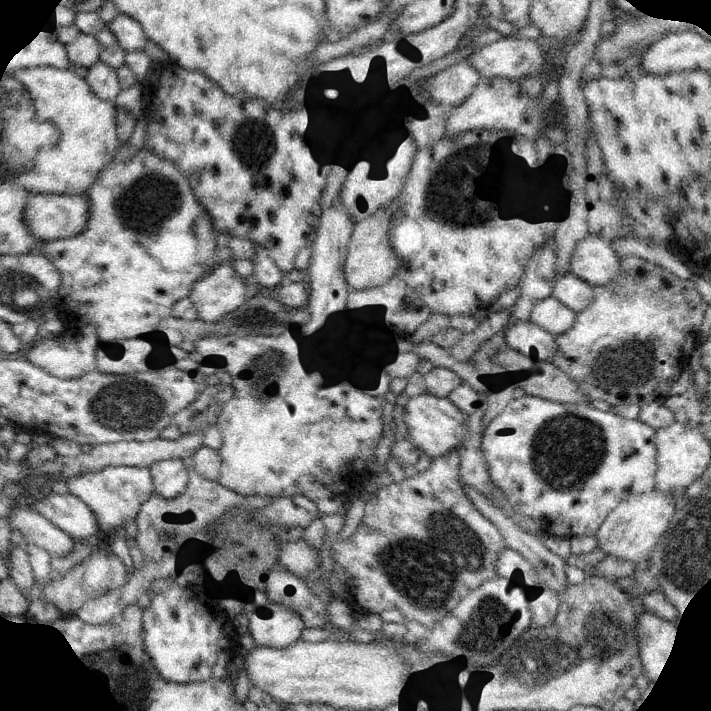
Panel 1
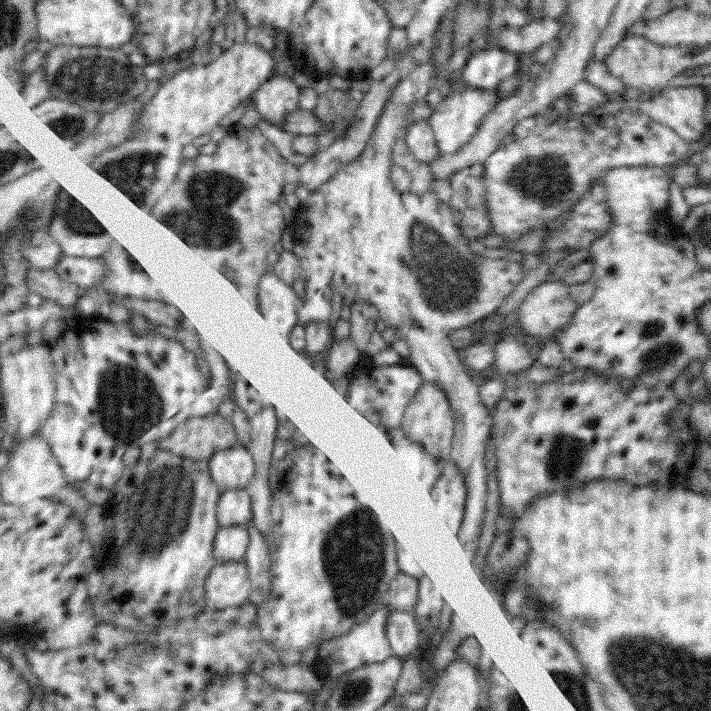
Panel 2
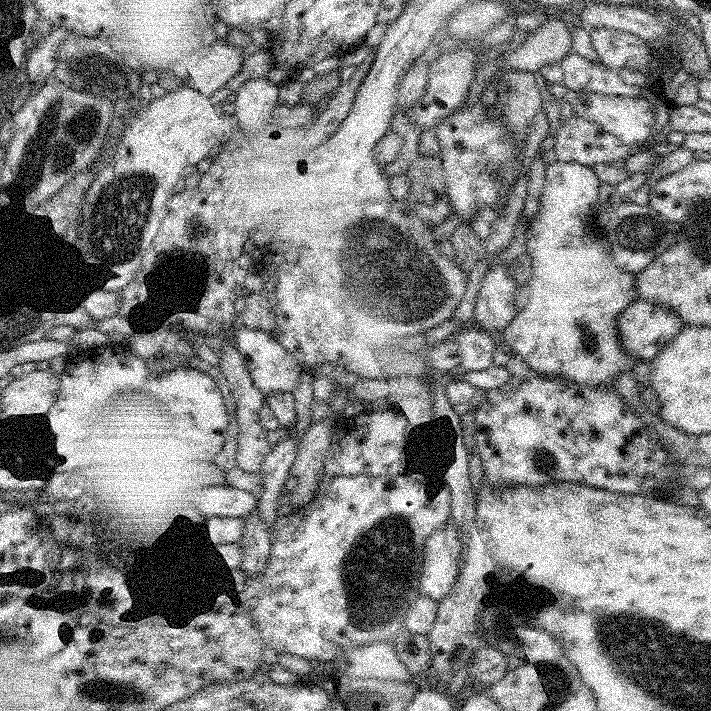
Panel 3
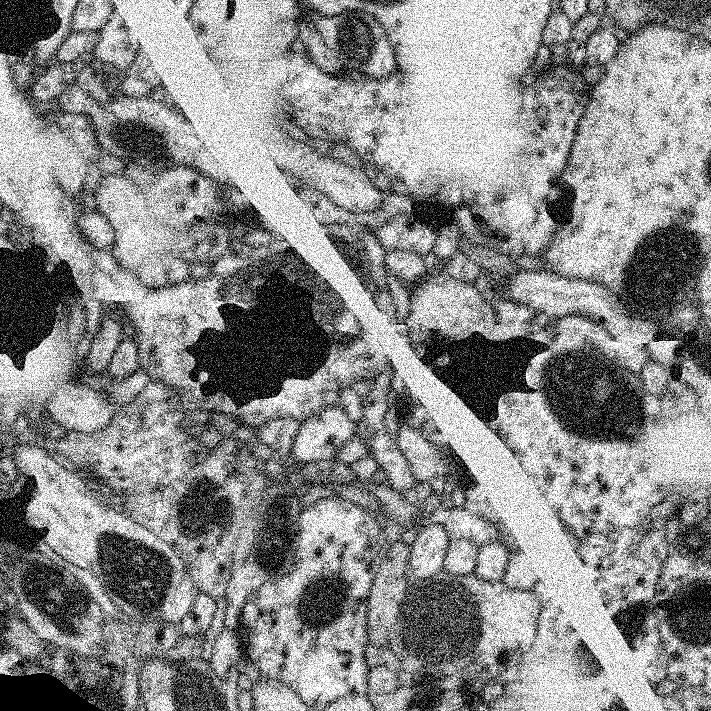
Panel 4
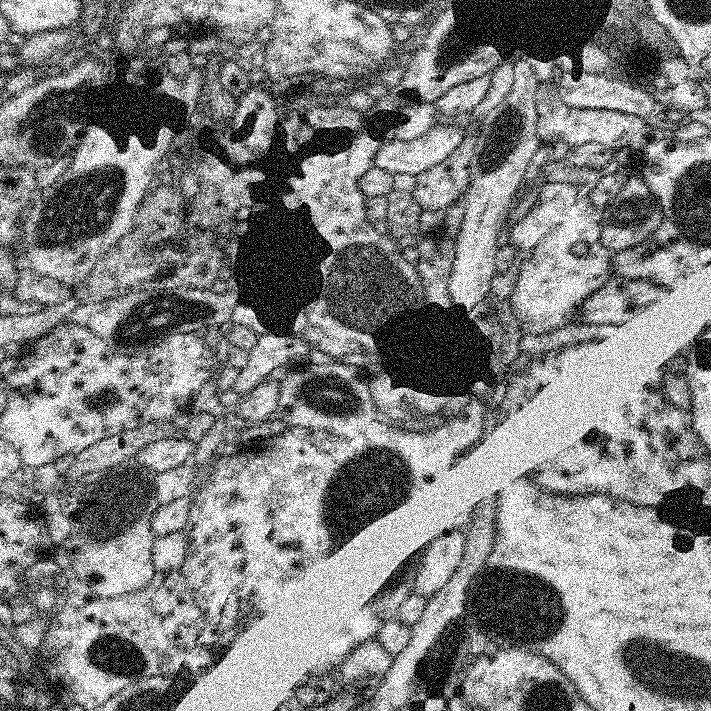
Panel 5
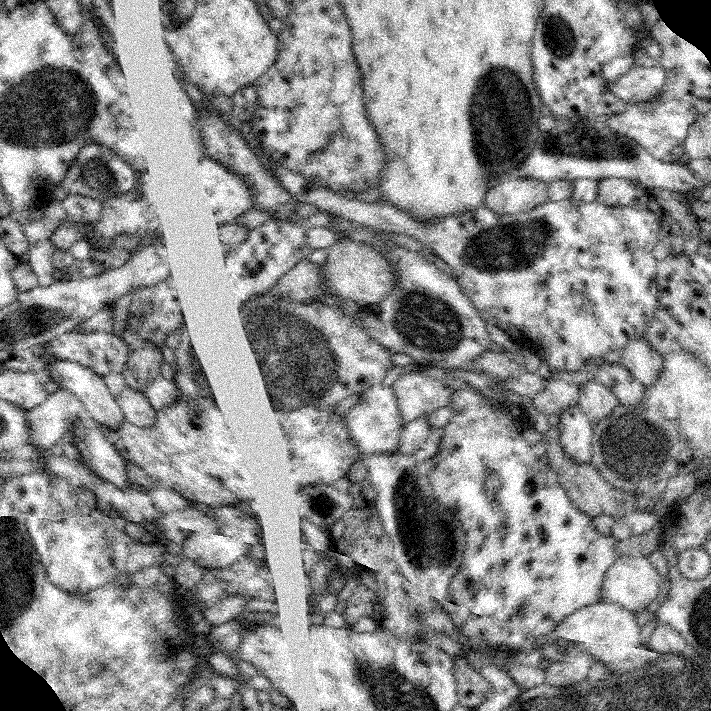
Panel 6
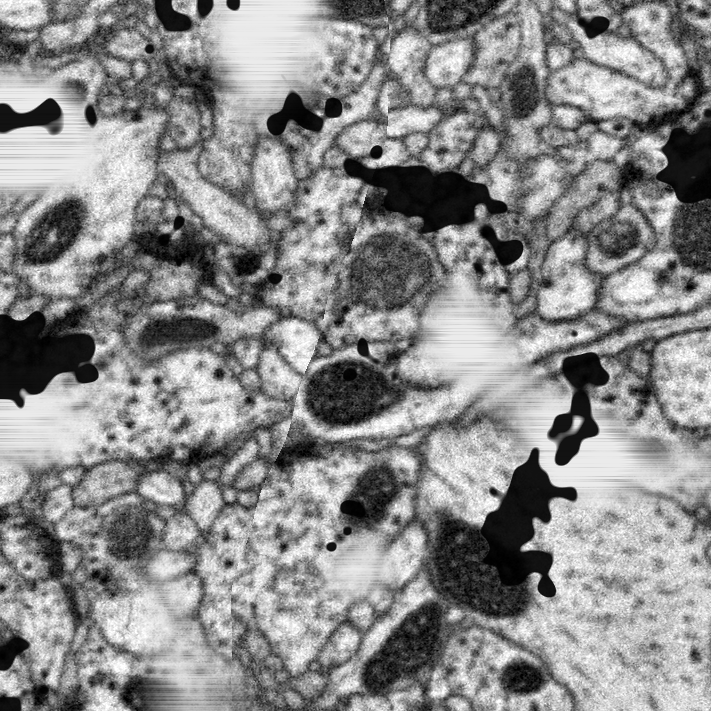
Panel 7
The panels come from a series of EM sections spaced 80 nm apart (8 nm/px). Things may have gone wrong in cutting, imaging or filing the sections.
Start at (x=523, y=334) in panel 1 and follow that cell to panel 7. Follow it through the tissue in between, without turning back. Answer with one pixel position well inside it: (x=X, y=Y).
(x=160, y=488)

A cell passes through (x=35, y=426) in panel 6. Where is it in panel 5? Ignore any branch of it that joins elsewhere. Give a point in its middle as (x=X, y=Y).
(x=416, y=120)

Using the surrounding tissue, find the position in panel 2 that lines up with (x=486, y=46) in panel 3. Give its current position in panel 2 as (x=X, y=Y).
(x=488, y=97)

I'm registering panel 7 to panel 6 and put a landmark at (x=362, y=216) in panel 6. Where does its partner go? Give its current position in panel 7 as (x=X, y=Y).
(x=478, y=406)

